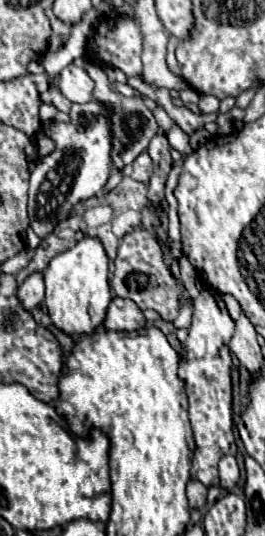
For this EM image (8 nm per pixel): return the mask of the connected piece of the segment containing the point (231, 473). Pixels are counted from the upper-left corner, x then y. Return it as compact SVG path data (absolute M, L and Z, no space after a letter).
M223 455L219 461L219 485L223 489L233 489L239 481L239 467L233 455Z

